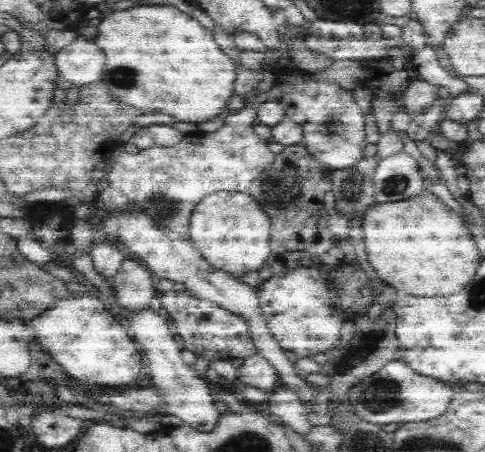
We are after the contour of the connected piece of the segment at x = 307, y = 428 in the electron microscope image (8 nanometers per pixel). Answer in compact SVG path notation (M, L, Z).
M278 387L269 395L268 405L271 415L278 417L283 425L288 425L300 436L310 435L316 424L305 407L291 391Z

